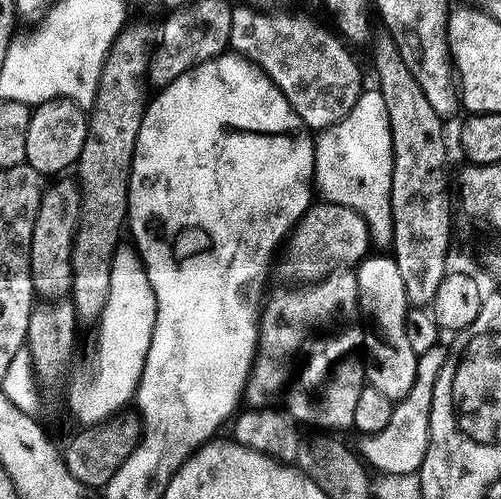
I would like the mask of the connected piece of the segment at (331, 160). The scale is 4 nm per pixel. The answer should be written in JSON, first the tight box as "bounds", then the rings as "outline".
{"bounds":[314,92,390,238],"outline":[[[361,92],[356,107],[338,125],[331,125],[315,138],[316,171],[314,185],[324,189],[323,196],[336,205],[348,205],[366,222],[371,236],[387,238],[390,233],[390,138],[388,112],[382,108],[379,92]]]}

